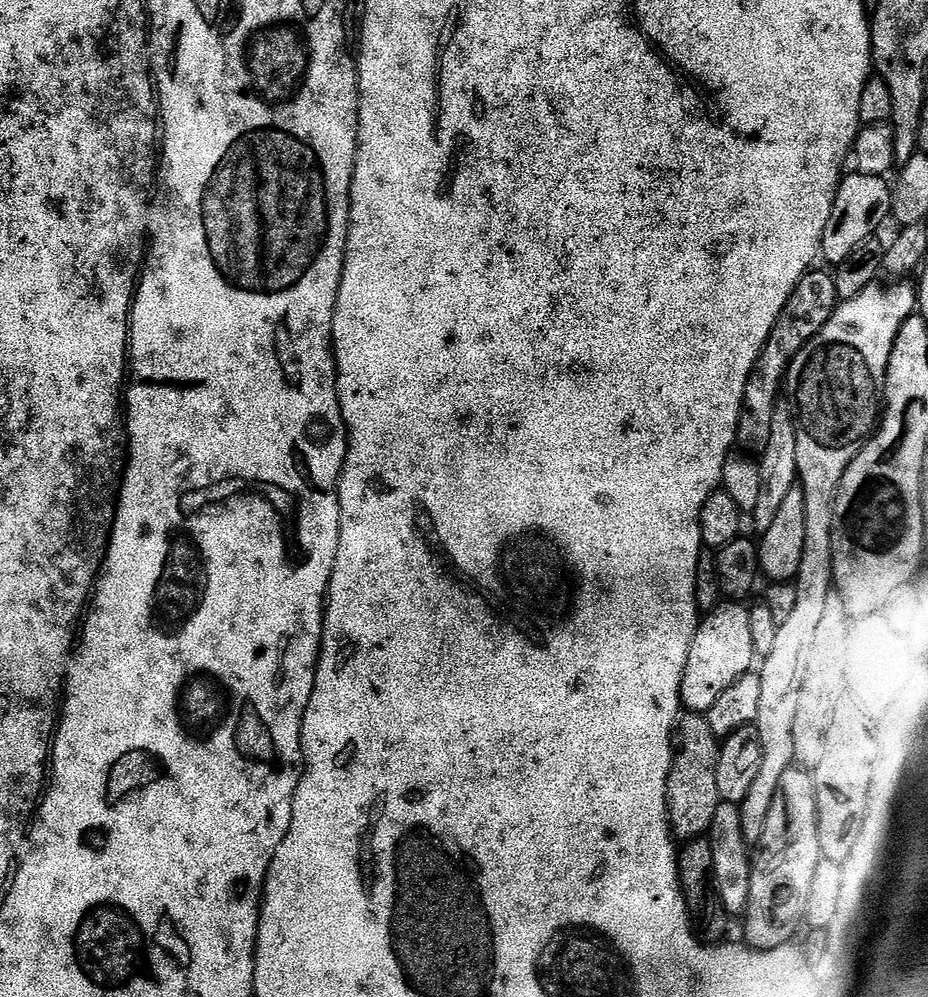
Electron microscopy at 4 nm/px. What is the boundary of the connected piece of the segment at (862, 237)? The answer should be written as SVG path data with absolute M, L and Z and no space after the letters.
M859 170L853 173L853 176L845 175L836 188L828 225L820 239L820 256L828 259L832 266L846 262L862 242L873 239L879 233L876 231L880 223L889 219L892 210L892 190L885 177Z

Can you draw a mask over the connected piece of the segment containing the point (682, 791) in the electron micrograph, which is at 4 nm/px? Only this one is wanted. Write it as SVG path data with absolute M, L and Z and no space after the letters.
M685 711L677 719L672 769L668 775L668 827L677 841L687 842L703 837L710 822L714 822L714 810L718 810L722 802L716 777L720 745L714 730L710 730L707 715Z

